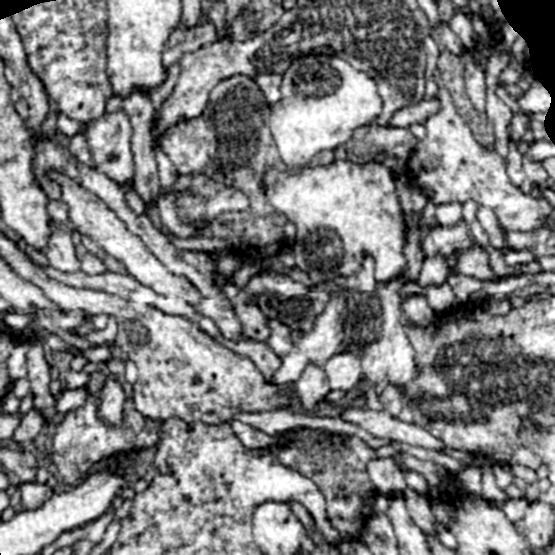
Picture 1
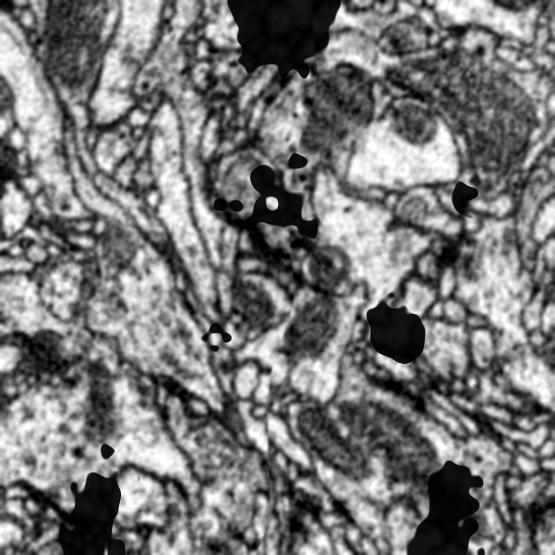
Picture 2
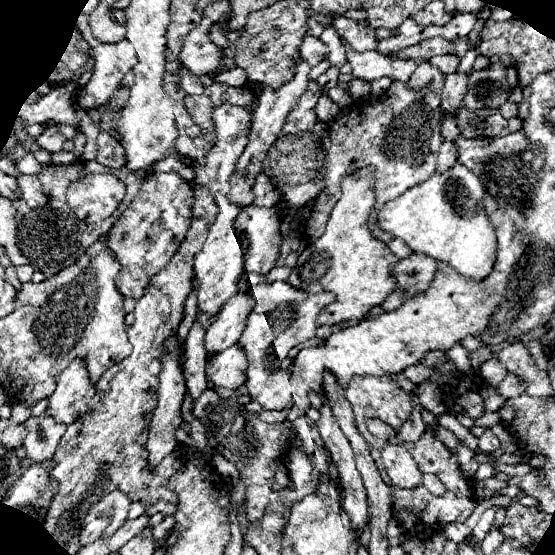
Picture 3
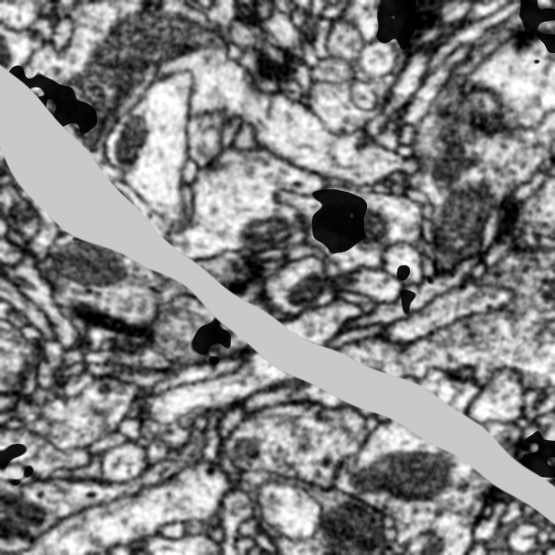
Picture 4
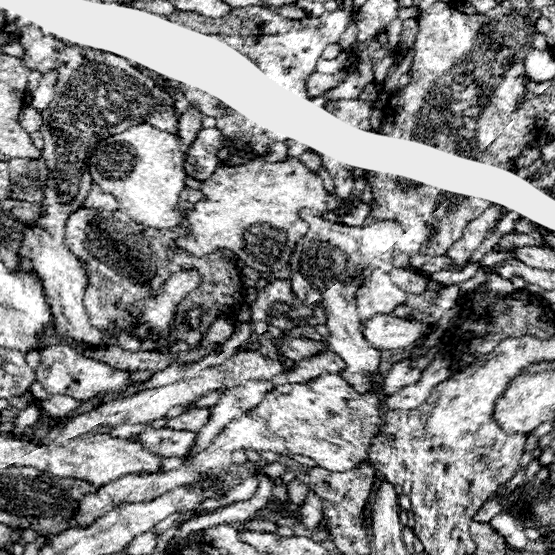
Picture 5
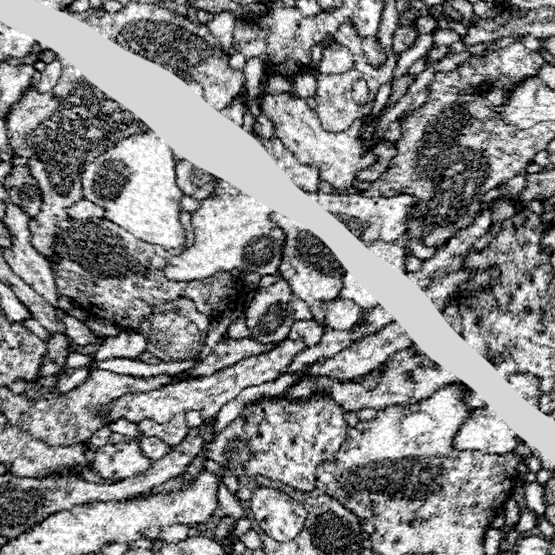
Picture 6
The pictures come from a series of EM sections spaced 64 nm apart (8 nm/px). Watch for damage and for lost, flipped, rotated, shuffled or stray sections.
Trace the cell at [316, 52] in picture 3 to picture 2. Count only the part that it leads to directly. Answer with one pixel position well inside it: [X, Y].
[199, 72]

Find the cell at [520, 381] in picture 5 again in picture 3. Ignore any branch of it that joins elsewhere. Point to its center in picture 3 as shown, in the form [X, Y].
[72, 397]

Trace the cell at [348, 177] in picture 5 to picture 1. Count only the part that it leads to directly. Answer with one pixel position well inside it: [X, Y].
[436, 271]

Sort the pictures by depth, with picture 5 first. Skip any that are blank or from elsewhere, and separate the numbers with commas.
5, 1, 2, 6, 4, 3

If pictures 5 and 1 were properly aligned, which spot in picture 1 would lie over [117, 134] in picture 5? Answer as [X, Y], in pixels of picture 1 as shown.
[348, 63]

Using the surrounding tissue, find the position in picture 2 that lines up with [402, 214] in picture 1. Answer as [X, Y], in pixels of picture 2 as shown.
[412, 287]

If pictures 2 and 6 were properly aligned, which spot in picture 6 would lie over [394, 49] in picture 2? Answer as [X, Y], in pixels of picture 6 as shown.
[37, 199]

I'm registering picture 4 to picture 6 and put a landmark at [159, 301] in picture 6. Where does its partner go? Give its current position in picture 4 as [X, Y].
[160, 300]

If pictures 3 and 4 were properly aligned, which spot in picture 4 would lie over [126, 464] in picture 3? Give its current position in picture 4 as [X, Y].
[530, 316]

